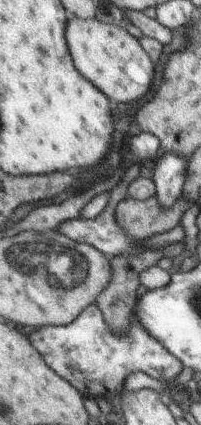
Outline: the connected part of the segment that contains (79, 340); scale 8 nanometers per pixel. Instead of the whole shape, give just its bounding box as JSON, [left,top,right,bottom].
[28,303,185,409]

